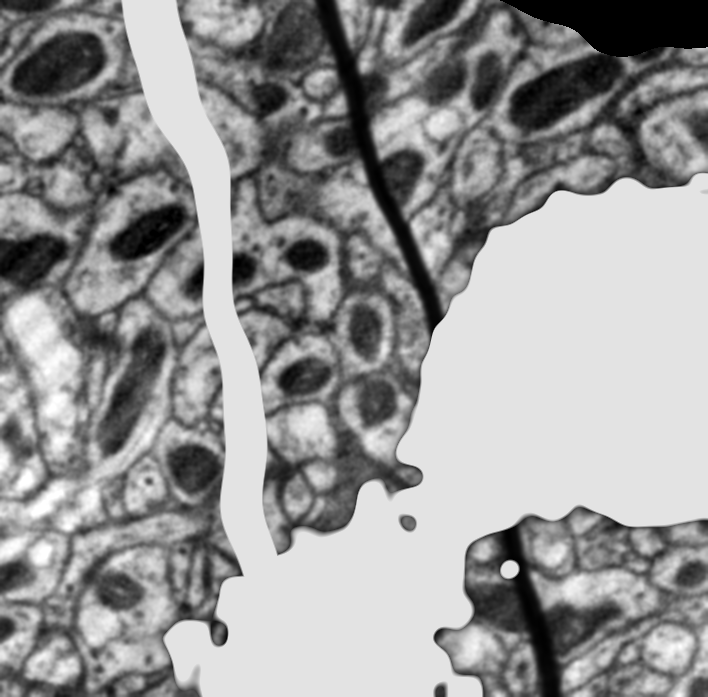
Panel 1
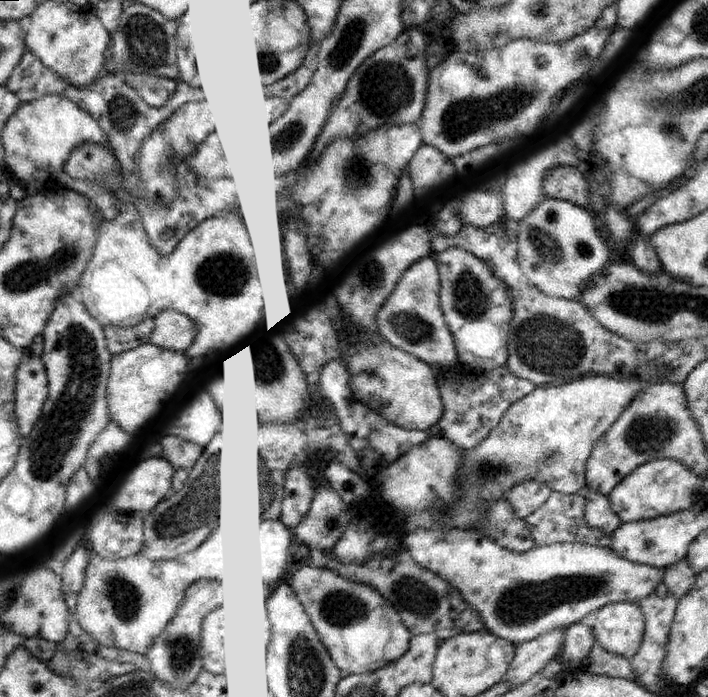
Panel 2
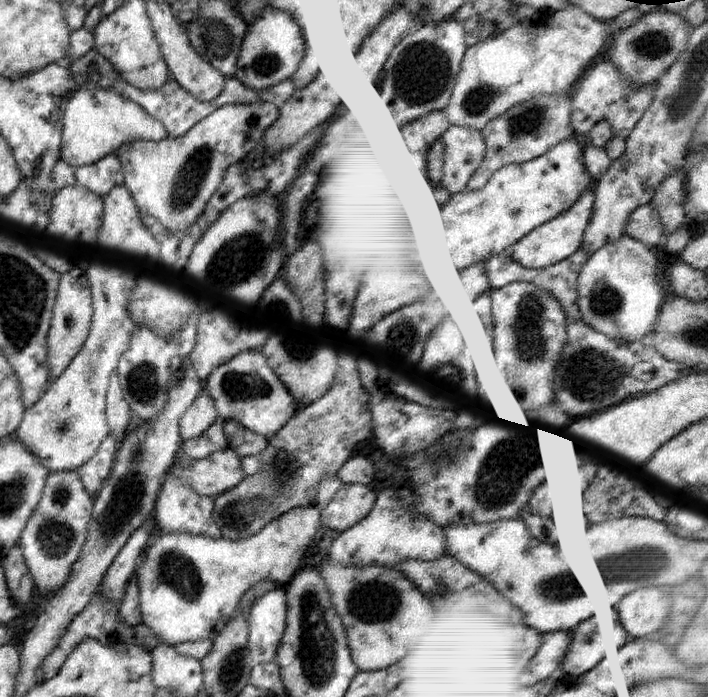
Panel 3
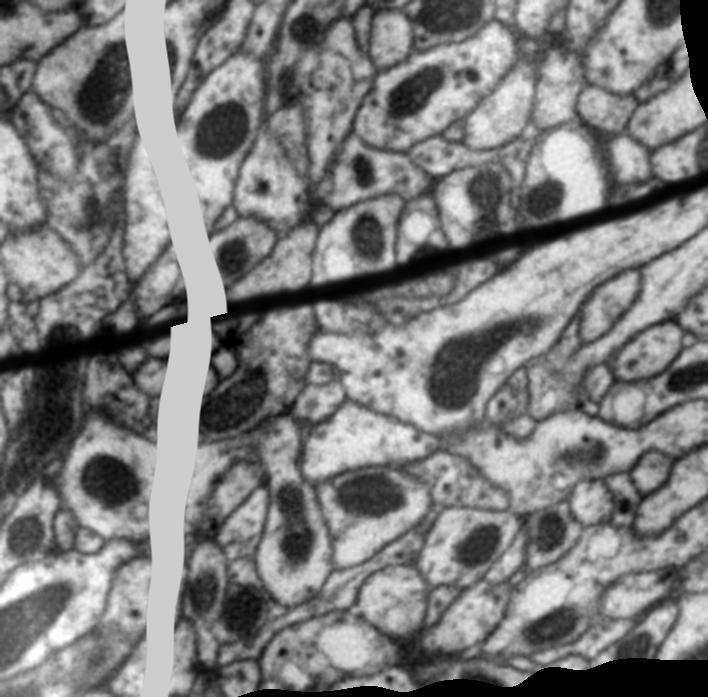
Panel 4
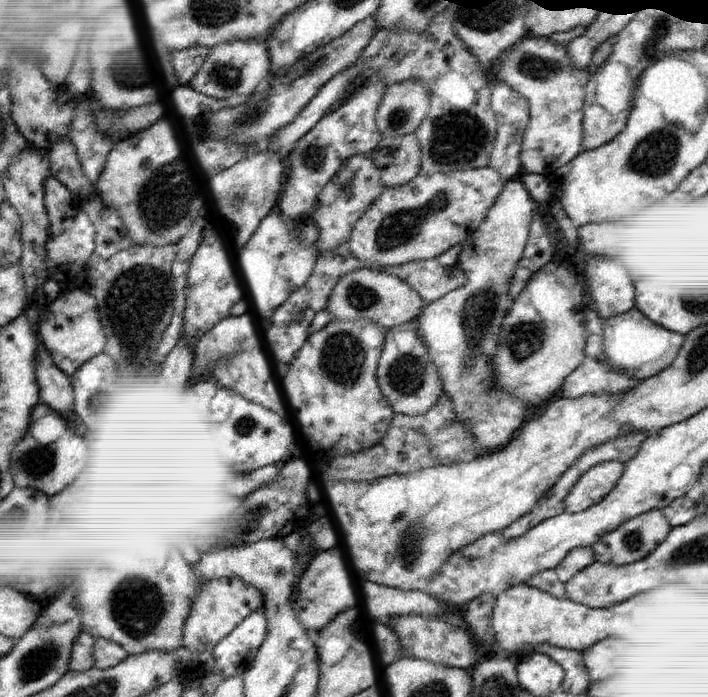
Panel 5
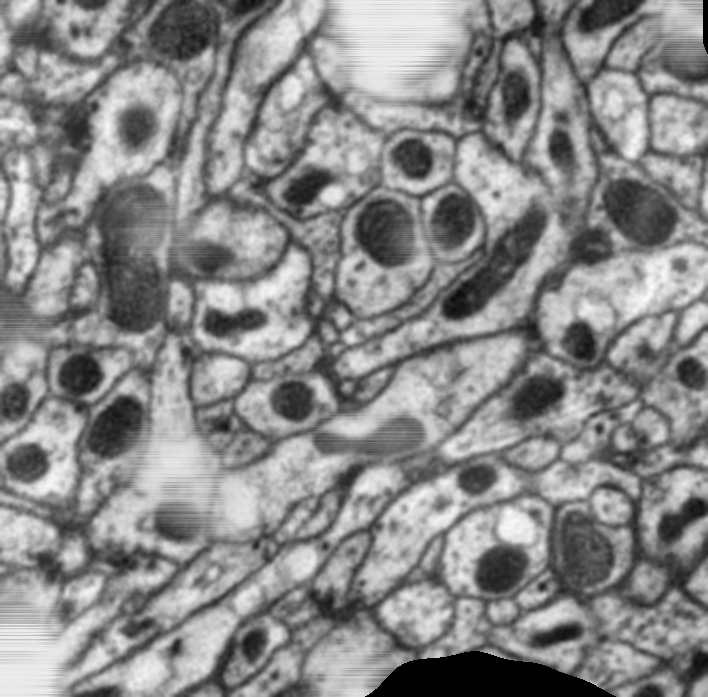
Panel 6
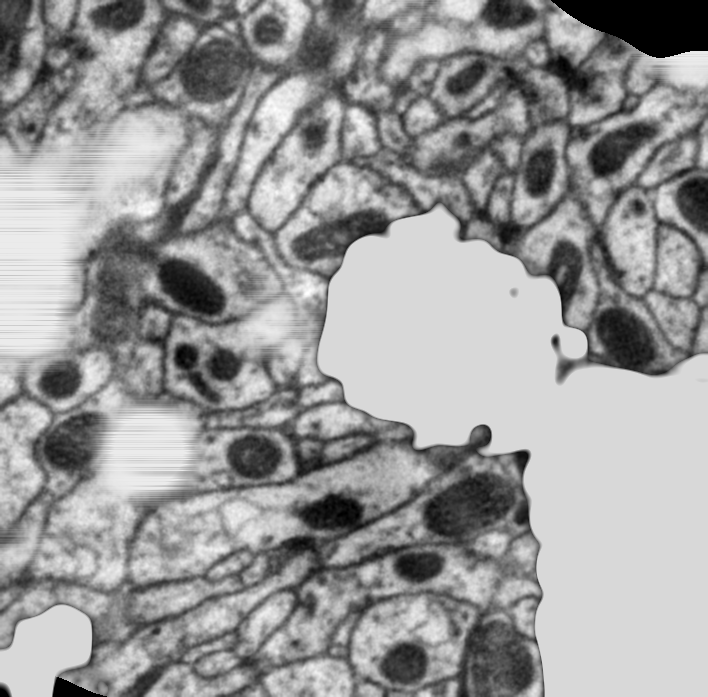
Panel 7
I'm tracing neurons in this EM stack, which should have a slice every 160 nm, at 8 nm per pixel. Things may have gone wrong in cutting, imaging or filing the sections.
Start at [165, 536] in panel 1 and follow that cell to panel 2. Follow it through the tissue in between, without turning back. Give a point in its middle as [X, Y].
[134, 490]

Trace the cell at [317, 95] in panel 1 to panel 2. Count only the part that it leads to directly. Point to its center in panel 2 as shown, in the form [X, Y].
[155, 91]

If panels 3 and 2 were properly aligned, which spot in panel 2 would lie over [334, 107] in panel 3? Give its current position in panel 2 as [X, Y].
[330, 110]

